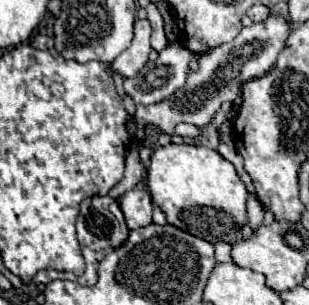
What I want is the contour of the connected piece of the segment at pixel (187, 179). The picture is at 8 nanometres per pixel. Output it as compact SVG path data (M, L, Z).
M170 144L158 146L150 158L146 186L152 202L166 214L166 222L174 228L190 232L210 244L236 242L238 226L246 224L248 190L238 178L234 166L216 150L204 146Z

